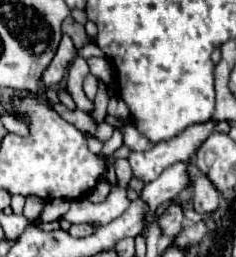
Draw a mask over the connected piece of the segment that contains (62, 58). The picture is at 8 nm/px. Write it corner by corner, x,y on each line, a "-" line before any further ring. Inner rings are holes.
63,35
53,61
49,63
49,67
41,75
41,83
43,85
55,85
55,83
63,81
65,79
65,73
67,73
67,69
71,65
71,61
75,59
75,55
77,55
77,49
75,49
71,37
69,35

